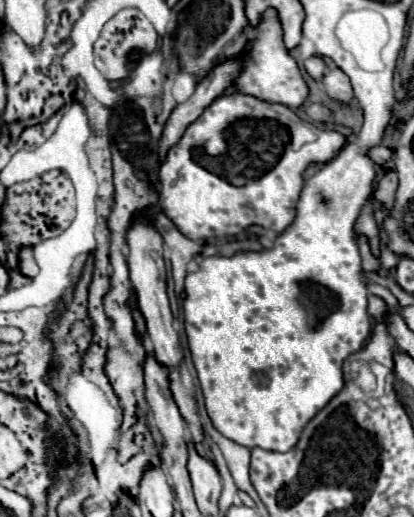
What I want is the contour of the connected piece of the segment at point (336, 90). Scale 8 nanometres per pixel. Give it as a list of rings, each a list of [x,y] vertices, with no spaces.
[[[338,67],[328,69],[328,73],[324,75],[322,83],[324,83],[324,89],[326,89],[326,93],[328,93],[330,99],[340,101],[340,103],[344,103],[344,105],[352,105],[354,95],[352,95],[350,79],[348,79]]]

